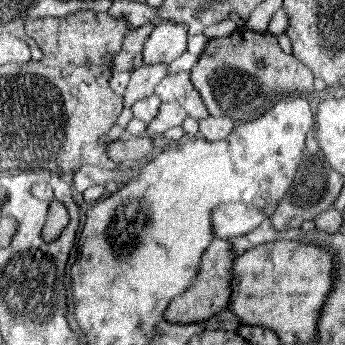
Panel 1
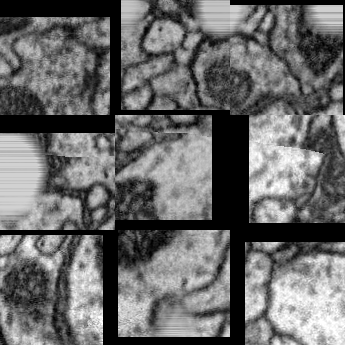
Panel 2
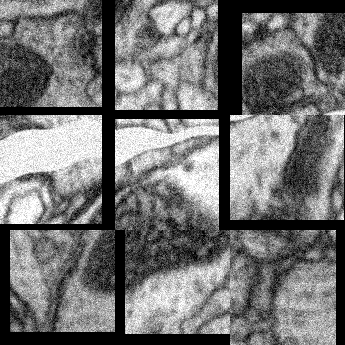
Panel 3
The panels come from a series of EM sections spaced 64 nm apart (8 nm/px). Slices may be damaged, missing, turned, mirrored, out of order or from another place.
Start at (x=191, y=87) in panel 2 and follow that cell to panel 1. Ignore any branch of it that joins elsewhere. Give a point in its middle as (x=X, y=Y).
(x=178, y=88)

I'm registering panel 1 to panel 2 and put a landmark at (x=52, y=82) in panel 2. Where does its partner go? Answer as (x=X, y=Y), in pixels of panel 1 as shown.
(x=69, y=67)

